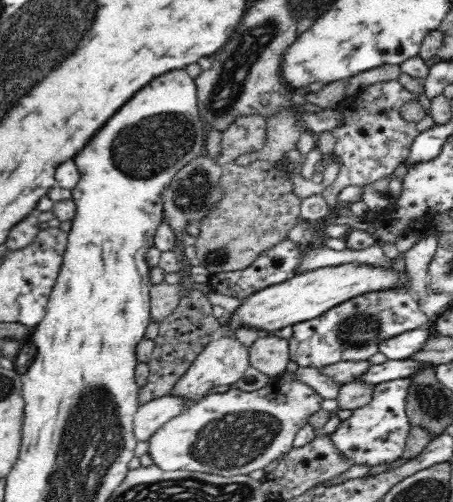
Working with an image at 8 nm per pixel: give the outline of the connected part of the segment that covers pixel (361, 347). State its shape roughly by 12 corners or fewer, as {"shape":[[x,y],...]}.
{"shape":[[408,287],[354,296],[295,324],[304,367],[361,362],[428,324]]}

